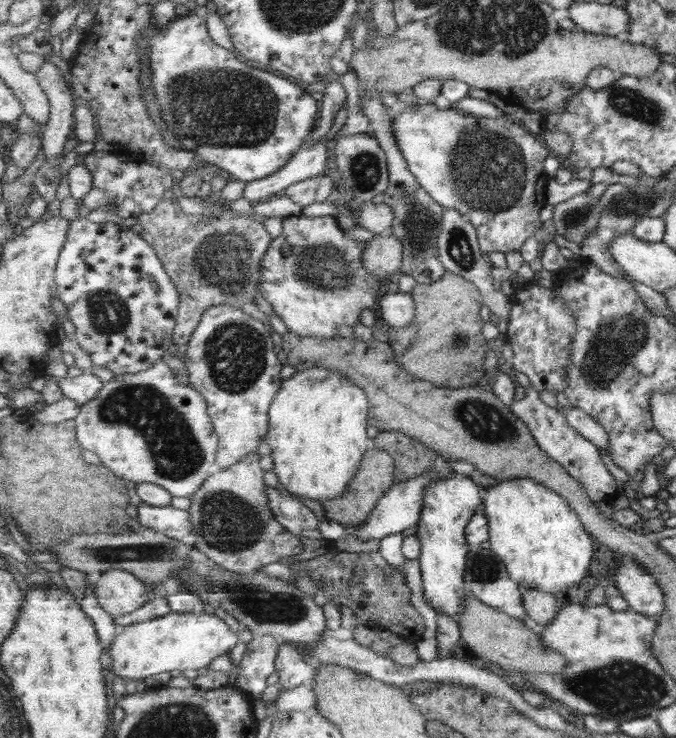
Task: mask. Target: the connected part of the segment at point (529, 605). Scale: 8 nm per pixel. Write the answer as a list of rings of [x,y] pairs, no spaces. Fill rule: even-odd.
[[[523,589],[524,605],[529,613],[529,618],[543,627],[551,624],[553,618],[557,618],[563,602],[559,602],[559,596],[541,592],[541,590]]]

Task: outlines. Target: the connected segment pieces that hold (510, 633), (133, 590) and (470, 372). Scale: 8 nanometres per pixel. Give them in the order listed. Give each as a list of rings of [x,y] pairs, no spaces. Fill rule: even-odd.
[[[467,591],[467,604],[465,610],[457,616],[461,629],[461,636],[474,656],[480,657],[490,663],[495,663],[501,669],[511,672],[523,672],[527,675],[538,676],[541,674],[561,674],[569,659],[565,655],[545,647],[541,635],[529,630],[525,622],[517,620],[505,612],[491,608],[484,601],[473,596]]]
[[[113,570],[101,574],[95,584],[95,594],[99,603],[113,617],[131,614],[147,604],[147,586],[139,577],[125,570]]]
[[[447,271],[441,280],[433,284],[416,282],[411,294],[415,299],[415,311],[418,311],[411,324],[407,324],[405,328],[387,326],[389,336],[387,344],[393,347],[397,361],[415,377],[436,383],[439,387],[458,389],[477,386],[477,381],[486,374],[485,352],[483,352],[486,341],[483,336],[483,322],[479,315],[481,308],[486,304],[480,289],[464,276]]]

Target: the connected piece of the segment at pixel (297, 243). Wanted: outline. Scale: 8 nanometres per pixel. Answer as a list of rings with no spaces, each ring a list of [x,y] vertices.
[[[302,214],[298,216],[287,217],[282,221],[282,232],[278,237],[273,239],[273,242],[269,244],[268,251],[265,252],[264,259],[261,260],[261,293],[263,298],[269,302],[273,312],[277,314],[285,323],[288,330],[300,334],[301,336],[313,336],[315,338],[321,338],[329,340],[339,336],[339,328],[347,325],[349,328],[355,328],[355,326],[361,325],[361,312],[367,308],[367,310],[380,310],[380,300],[385,294],[383,285],[383,279],[379,279],[377,275],[373,275],[371,269],[365,267],[363,256],[365,254],[365,248],[368,247],[367,241],[353,240],[349,238],[343,231],[343,228],[339,226],[339,222],[335,216],[324,215],[318,217],[304,217]]]

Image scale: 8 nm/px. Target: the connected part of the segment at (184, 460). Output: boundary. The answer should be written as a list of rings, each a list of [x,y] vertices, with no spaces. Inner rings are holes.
[[[166,361],[157,362],[149,370],[137,374],[115,375],[105,383],[99,396],[81,406],[77,416],[77,437],[83,450],[95,453],[100,463],[107,466],[116,476],[135,484],[151,482],[169,490],[173,497],[193,497],[209,476],[219,473],[222,468],[217,463],[220,441],[211,415],[207,399],[197,388],[179,382],[175,370]]]

